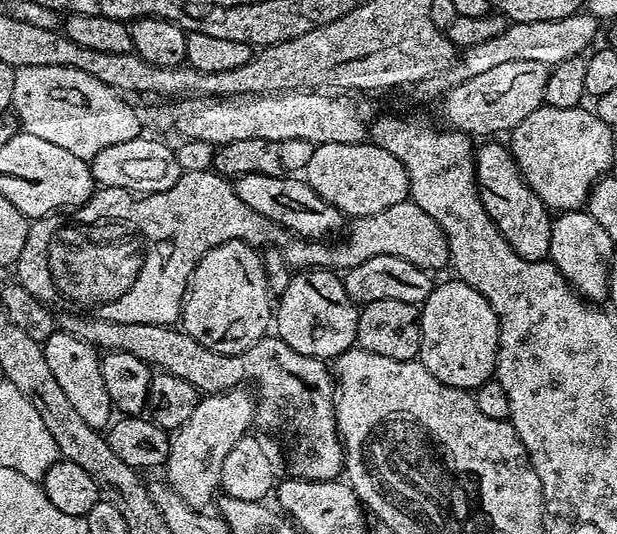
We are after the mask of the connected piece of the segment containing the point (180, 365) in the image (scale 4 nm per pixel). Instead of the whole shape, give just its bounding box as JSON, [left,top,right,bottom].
[56,312,346,482]

